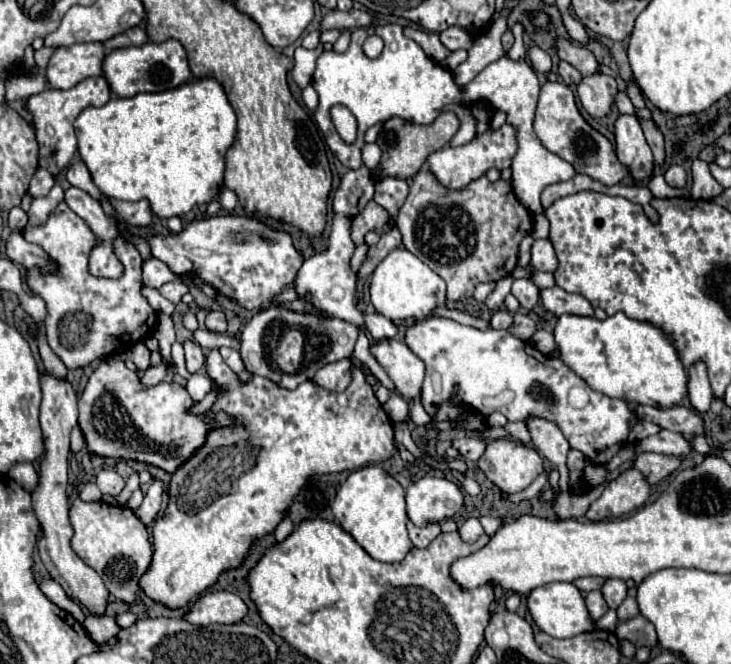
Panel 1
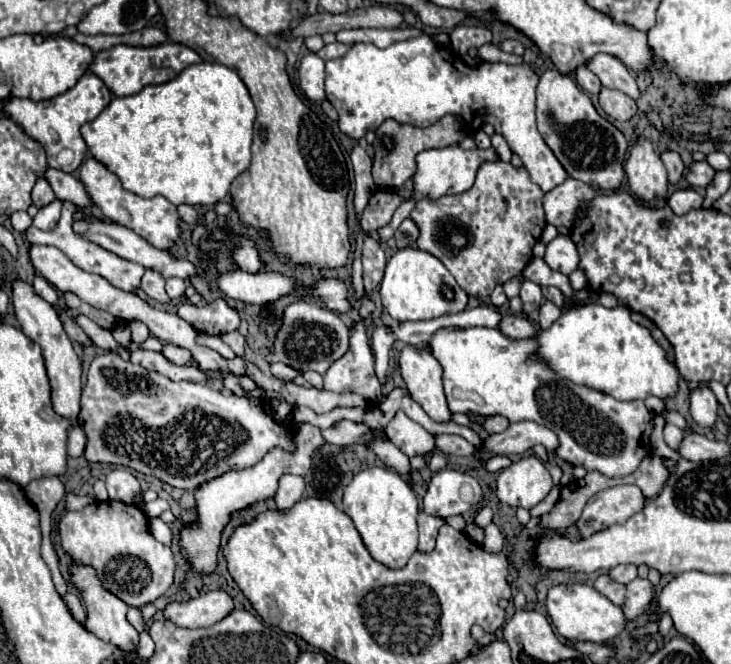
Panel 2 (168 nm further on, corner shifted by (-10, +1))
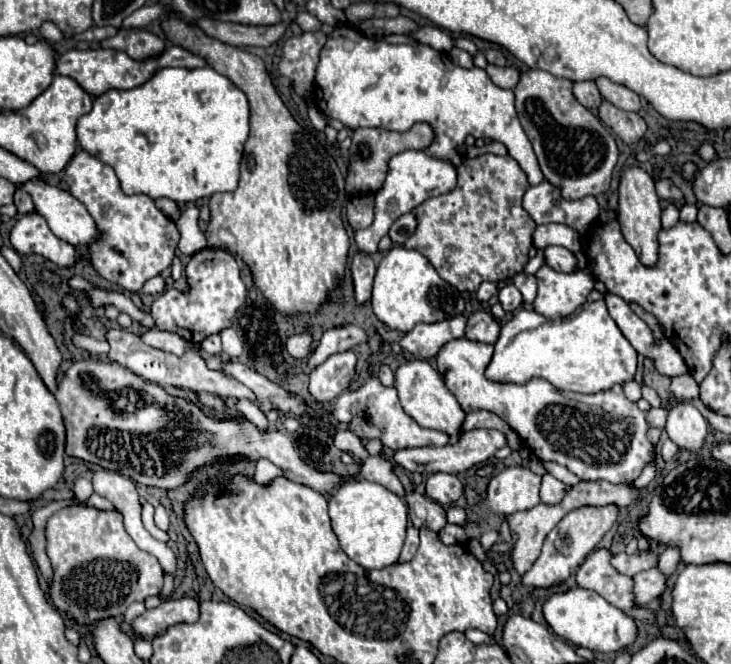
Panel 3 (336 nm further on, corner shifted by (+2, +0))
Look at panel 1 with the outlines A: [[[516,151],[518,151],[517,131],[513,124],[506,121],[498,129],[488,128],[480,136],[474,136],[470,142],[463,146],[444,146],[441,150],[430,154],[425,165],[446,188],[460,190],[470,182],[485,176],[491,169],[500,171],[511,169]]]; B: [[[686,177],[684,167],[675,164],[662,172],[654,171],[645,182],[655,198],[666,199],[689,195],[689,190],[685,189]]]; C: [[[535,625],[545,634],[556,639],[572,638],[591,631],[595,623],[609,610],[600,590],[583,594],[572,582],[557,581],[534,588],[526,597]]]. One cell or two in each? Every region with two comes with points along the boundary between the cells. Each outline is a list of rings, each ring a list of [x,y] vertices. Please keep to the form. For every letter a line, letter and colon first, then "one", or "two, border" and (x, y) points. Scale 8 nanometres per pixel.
A: one
B: two, border (662, 172), (664, 180), (669, 185), (684, 188)
C: two, border (584, 594), (585, 608), (594, 623)

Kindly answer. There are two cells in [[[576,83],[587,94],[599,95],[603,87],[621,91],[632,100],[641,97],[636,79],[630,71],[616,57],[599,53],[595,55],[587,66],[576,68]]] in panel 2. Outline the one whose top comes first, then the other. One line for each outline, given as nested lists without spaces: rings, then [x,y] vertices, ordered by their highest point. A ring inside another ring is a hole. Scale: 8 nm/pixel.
[[[599,53],[591,61],[588,61],[587,66],[600,79],[603,87],[621,91],[632,100],[637,100],[641,97],[636,79],[630,75],[630,71],[616,57]]]
[[[581,66],[576,68],[576,83],[584,90],[587,94],[593,93],[594,95],[599,95],[600,90],[602,90],[603,85],[600,79],[588,69],[588,66]]]

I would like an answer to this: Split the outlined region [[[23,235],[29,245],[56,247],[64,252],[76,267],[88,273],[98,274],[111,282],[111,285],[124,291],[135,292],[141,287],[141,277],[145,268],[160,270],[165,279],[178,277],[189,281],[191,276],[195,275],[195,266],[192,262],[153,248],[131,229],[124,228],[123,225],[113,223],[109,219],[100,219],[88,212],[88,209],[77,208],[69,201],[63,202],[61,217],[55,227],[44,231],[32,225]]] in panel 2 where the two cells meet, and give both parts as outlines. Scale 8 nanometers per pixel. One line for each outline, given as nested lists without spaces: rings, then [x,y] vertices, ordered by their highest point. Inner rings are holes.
[[[65,201],[62,204],[61,217],[56,223],[55,227],[49,229],[49,231],[44,231],[32,225],[26,229],[23,233],[25,239],[29,245],[48,245],[60,249],[60,251],[66,254],[66,257],[80,269],[87,271],[88,273],[95,273],[104,277],[111,285],[118,287],[118,289],[123,289],[124,291],[135,292],[136,289],[141,287],[141,277],[144,275],[145,267],[128,261],[127,259],[122,259],[106,249],[102,249],[95,243],[92,243],[82,237],[79,237],[74,233],[72,228],[73,223],[73,213],[75,213],[75,208],[72,202]]]
[[[75,208],[73,213],[72,228],[77,236],[82,237],[106,251],[110,251],[122,259],[127,259],[134,263],[138,263],[145,268],[160,270],[164,274],[165,279],[169,277],[178,277],[189,281],[191,276],[195,275],[195,266],[192,262],[176,258],[169,252],[160,251],[160,249],[153,248],[152,245],[148,244],[145,239],[142,239],[140,235],[133,233],[131,229],[124,228],[123,225],[113,223],[109,219],[100,219],[96,215],[92,215],[85,208]]]

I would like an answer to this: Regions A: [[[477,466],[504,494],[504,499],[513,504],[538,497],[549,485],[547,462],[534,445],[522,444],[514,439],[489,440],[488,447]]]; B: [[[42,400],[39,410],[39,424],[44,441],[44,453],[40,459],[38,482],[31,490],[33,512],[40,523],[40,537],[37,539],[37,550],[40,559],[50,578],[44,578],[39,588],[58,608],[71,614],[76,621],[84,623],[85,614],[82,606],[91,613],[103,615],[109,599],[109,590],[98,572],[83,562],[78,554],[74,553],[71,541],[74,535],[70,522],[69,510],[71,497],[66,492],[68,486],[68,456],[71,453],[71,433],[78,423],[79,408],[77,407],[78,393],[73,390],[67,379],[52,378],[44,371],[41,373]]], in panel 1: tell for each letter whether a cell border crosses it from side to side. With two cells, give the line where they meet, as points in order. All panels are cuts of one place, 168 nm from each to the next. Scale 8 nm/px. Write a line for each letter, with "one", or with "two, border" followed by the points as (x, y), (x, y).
A: two, border (546, 468), (521, 491), (504, 494)
B: two, border (50, 577), (69, 597), (81, 606)

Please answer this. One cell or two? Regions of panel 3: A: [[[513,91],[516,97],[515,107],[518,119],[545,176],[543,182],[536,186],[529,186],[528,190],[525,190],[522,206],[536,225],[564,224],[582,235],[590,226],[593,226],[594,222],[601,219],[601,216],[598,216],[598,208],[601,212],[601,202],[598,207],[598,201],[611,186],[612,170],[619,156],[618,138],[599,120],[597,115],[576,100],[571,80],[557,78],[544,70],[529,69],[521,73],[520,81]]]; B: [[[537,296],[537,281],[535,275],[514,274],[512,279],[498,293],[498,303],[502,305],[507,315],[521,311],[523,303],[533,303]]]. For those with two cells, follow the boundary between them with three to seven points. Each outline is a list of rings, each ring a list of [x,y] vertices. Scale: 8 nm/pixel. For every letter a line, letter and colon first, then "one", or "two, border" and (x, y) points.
A: two, border (545, 179), (555, 185), (568, 199), (577, 199), (586, 195), (594, 195), (598, 198)
B: two, border (510, 279), (511, 283), (521, 294), (524, 302)

